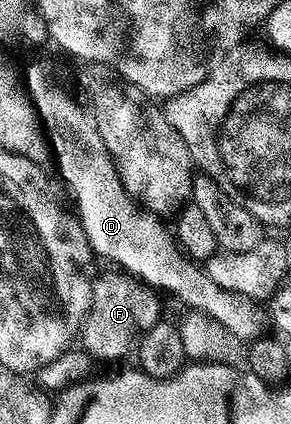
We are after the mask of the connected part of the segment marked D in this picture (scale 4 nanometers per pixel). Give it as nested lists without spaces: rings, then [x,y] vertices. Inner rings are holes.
[[[30,64],[22,79],[93,256],[97,260],[109,259],[112,262],[109,264],[157,293],[173,295],[184,309],[214,317],[214,321],[226,325],[234,337],[251,341],[263,336],[266,315],[261,304],[250,297],[218,289],[218,285],[210,281],[207,270],[180,250],[173,232],[164,228],[165,220],[145,211],[128,196],[91,114],[52,80],[51,73],[42,64]]]

